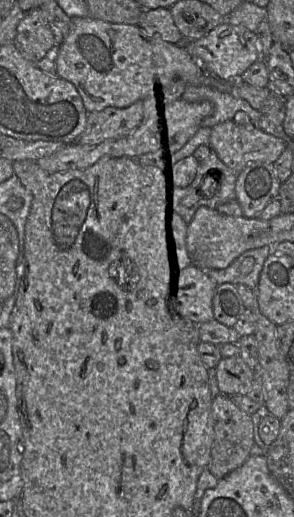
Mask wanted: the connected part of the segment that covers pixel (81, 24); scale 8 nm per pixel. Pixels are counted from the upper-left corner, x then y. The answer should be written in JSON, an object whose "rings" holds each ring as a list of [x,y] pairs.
{"rings":[[[70,17],[71,31],[56,49],[56,75],[71,82],[88,113],[107,107],[126,108],[148,97],[168,83],[204,85],[230,92],[260,110],[269,88],[258,88],[242,80],[226,81],[208,71],[182,44],[161,39],[138,25],[116,24],[88,17]]]}

